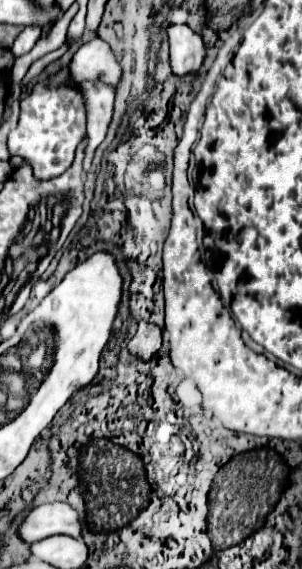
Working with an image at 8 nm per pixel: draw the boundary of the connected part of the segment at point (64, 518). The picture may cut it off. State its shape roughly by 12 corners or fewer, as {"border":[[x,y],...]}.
{"border":[[68,503],[34,507],[20,537],[36,543],[52,535],[82,537],[84,521]]}

